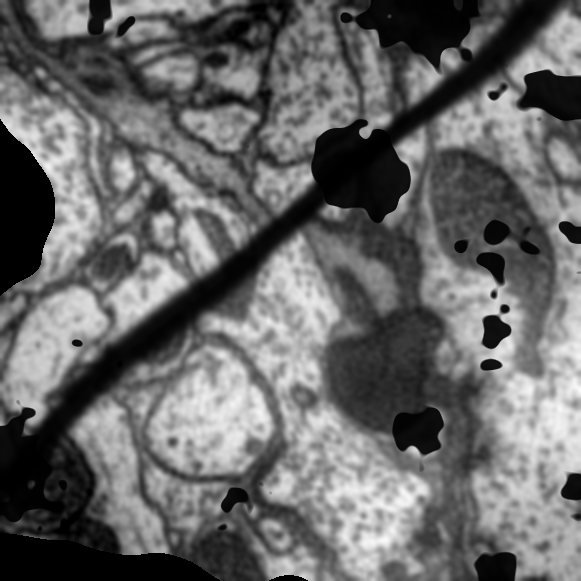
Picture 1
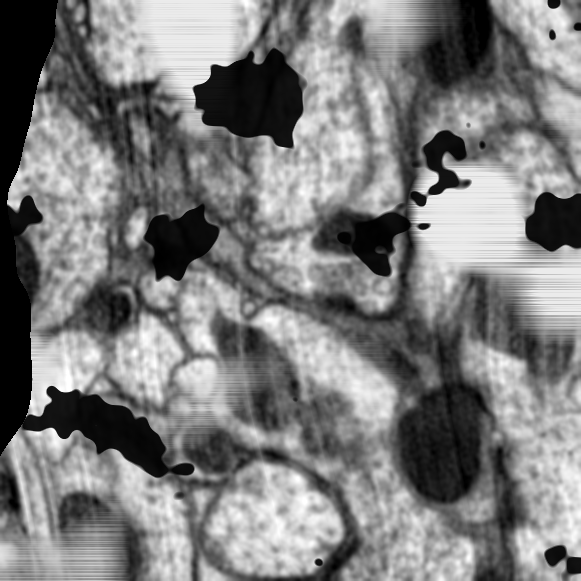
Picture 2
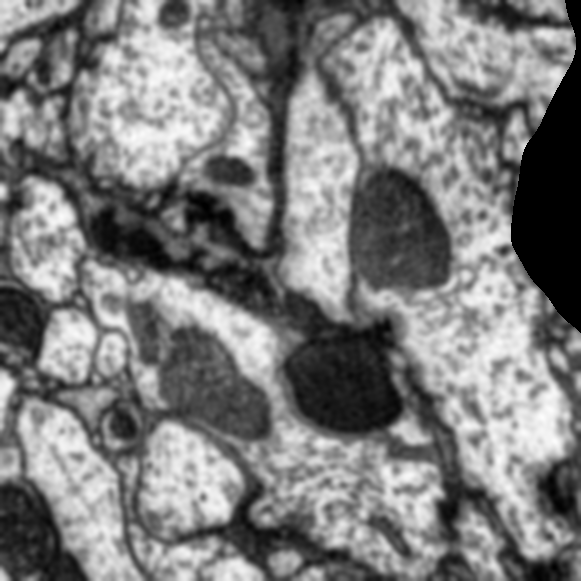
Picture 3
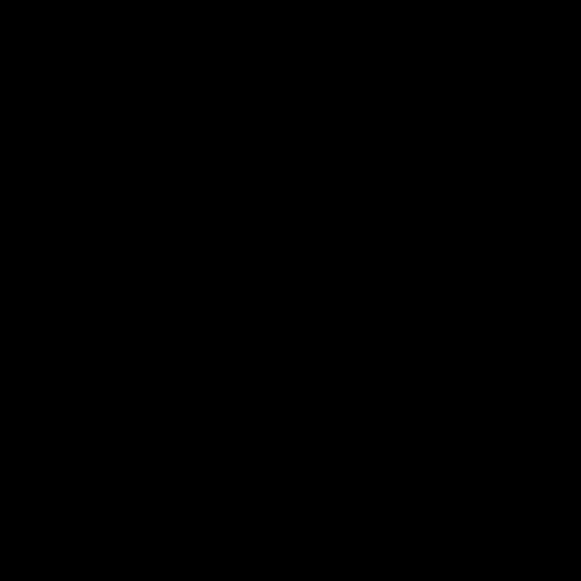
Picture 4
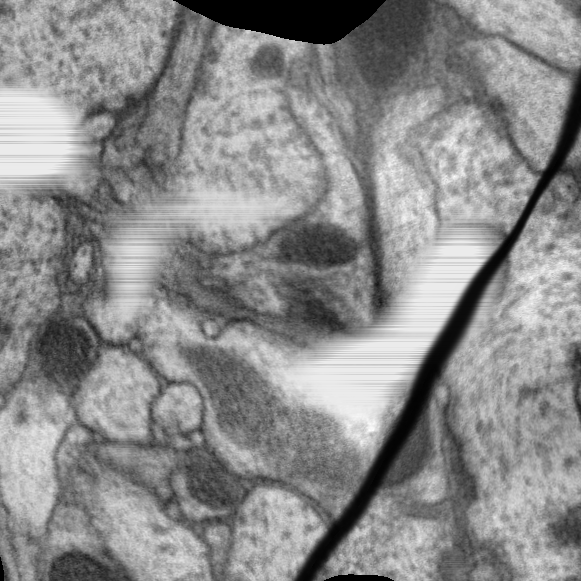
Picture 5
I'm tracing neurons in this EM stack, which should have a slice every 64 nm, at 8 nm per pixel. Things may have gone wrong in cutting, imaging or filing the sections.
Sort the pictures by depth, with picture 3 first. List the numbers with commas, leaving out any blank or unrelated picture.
3, 5, 2, 1

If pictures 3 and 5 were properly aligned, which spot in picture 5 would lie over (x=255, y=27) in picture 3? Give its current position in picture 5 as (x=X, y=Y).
(x=347, y=93)

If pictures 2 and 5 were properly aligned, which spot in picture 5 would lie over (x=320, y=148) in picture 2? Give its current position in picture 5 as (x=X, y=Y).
(x=256, y=163)

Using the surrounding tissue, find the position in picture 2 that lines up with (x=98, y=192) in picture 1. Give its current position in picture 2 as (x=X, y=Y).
(x=111, y=246)

